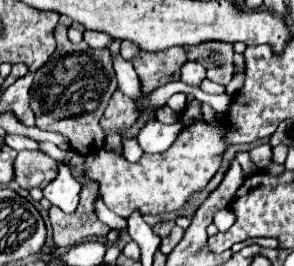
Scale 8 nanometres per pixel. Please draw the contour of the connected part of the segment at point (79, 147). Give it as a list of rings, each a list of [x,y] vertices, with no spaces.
[[[57,25],[55,29],[57,49],[51,59],[35,71],[31,87],[31,109],[37,119],[37,127],[45,131],[55,131],[67,137],[73,151],[79,155],[95,153],[103,147],[103,133],[99,119],[117,89],[117,79],[113,73],[113,59],[109,49],[91,49],[89,45],[73,45],[67,37],[67,27]]]

